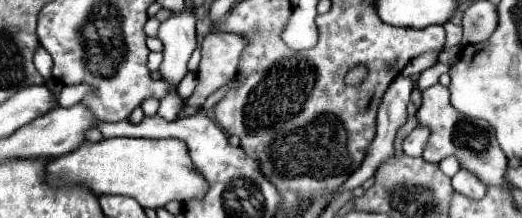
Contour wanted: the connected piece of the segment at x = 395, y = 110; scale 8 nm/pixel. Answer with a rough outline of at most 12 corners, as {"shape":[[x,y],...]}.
{"shape":[[413,80],[389,84],[377,114],[377,136],[363,164],[339,188],[361,186],[393,154],[395,134],[407,122]]}

